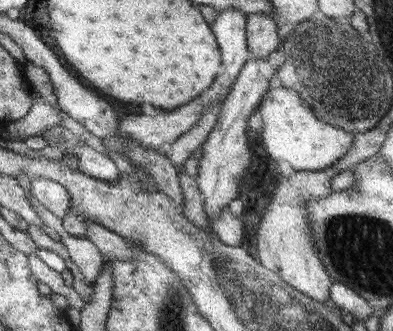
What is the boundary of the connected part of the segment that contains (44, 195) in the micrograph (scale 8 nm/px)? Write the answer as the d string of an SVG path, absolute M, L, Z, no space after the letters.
M39 177L31 181L31 194L59 219L66 217L73 206L66 187L48 178Z

